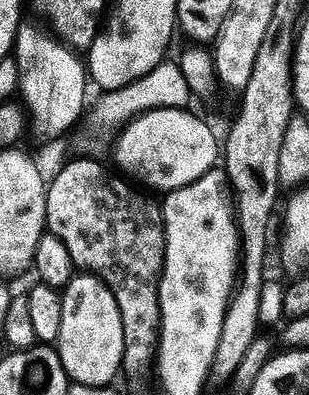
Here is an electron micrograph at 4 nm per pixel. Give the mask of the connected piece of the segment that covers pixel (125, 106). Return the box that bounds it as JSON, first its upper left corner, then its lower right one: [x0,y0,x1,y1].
[89,60,193,142]

